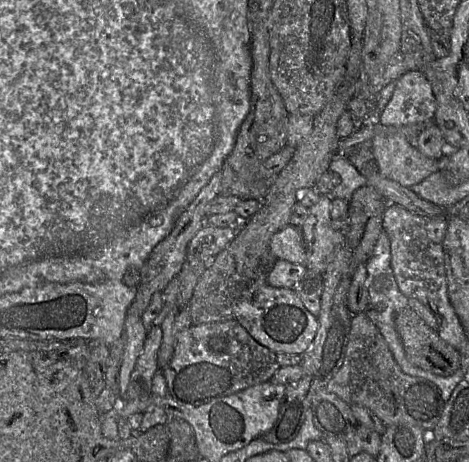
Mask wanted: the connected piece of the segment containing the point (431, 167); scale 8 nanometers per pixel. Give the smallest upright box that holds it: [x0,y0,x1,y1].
[372,133,449,188]

